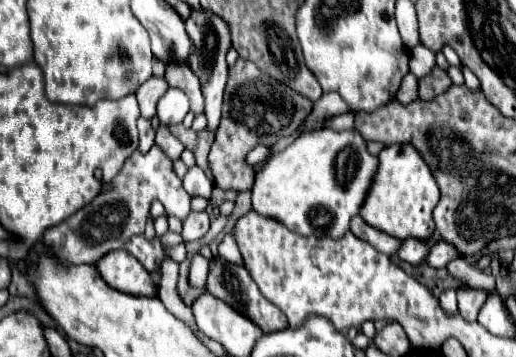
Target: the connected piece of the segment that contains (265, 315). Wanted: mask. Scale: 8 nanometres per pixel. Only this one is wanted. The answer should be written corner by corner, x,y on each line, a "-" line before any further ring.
213,258
213,260
209,262
207,292
213,294
215,298
223,300
225,304
229,304
231,308
235,308
235,310
241,312
243,316
247,314
247,318
251,318
251,322
255,322
265,334
287,328
287,318
283,316
283,312
281,312
277,306
273,306
273,304
259,292
257,284
253,282
253,278
251,278
251,274
245,270
245,266
237,266
237,264
231,264
231,262
227,262
227,260

